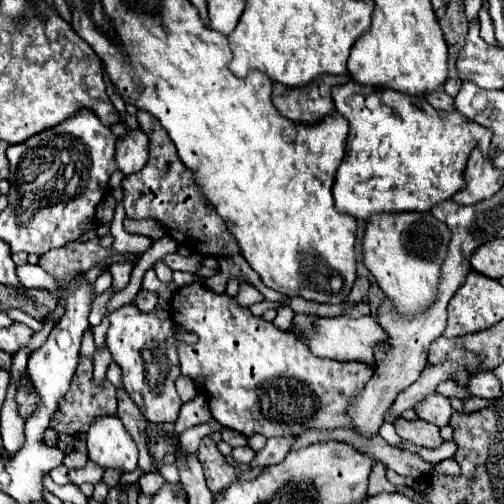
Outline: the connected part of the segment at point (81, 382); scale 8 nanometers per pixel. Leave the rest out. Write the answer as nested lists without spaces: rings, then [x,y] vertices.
[[[80,358],[80,364],[76,368],[76,374],[72,378],[72,386],[64,400],[60,402],[60,410],[52,420],[52,428],[56,432],[66,432],[66,434],[78,434],[78,432],[88,432],[90,424],[100,418],[100,416],[114,416],[118,410],[118,400],[116,400],[116,388],[104,380],[104,384],[96,384],[92,380],[92,360],[90,358]]]

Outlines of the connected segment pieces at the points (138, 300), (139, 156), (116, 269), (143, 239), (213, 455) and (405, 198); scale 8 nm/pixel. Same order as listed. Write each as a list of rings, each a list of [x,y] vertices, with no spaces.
[[[140,290],[134,298],[134,304],[142,310],[142,312],[152,312],[158,306],[158,298],[154,292],[148,290]]]
[[[142,128],[130,130],[126,136],[122,136],[116,144],[116,164],[124,172],[124,176],[130,176],[148,160],[148,136]]]
[[[128,260],[128,262],[116,262],[116,264],[112,264],[112,266],[110,266],[112,278],[114,278],[114,282],[112,282],[114,290],[122,290],[122,288],[130,282],[132,268],[134,268],[134,264],[132,264],[130,260]]]
[[[120,202],[116,206],[116,216],[112,220],[110,232],[114,236],[114,244],[112,244],[112,252],[116,254],[128,254],[128,252],[136,252],[142,254],[144,250],[150,248],[152,240],[148,236],[140,236],[140,234],[128,234],[122,226],[122,220],[126,218],[123,203]]]
[[[208,436],[202,438],[200,442],[200,450],[198,450],[198,460],[204,468],[204,476],[206,476],[206,484],[208,490],[218,496],[222,494],[234,480],[236,480],[236,470],[234,466],[230,466],[226,462],[226,458],[218,452],[216,442],[210,440]]]
[[[354,80],[334,88],[332,98],[336,110],[350,124],[346,156],[336,172],[332,194],[336,210],[340,214],[350,214],[356,220],[370,220],[374,214],[382,212],[428,212],[434,204],[452,198],[464,186],[462,174],[470,152],[478,147],[483,156],[487,156],[490,150],[492,132],[488,128],[460,116],[460,112],[438,112],[424,98],[414,98],[388,88],[362,86]]]

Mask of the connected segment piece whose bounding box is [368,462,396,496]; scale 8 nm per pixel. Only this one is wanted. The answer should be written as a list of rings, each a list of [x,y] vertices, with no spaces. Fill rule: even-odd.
[[[378,462],[370,472],[370,484],[368,484],[368,494],[370,496],[382,494],[382,492],[396,492],[396,486],[390,484],[384,474],[386,474],[386,466],[382,462]]]

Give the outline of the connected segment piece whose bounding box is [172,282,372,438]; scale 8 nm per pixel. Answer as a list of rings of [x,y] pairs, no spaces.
[[[198,282],[184,286],[174,294],[172,320],[186,332],[194,332],[200,338],[196,344],[178,342],[180,370],[192,380],[204,380],[202,392],[208,398],[214,420],[218,420],[224,428],[236,430],[244,436],[264,434],[266,438],[298,436],[306,430],[354,430],[348,406],[372,378],[372,370],[368,370],[366,364],[318,358],[290,330],[278,330],[272,322],[252,316],[248,308],[240,308],[228,294],[214,294]]]

